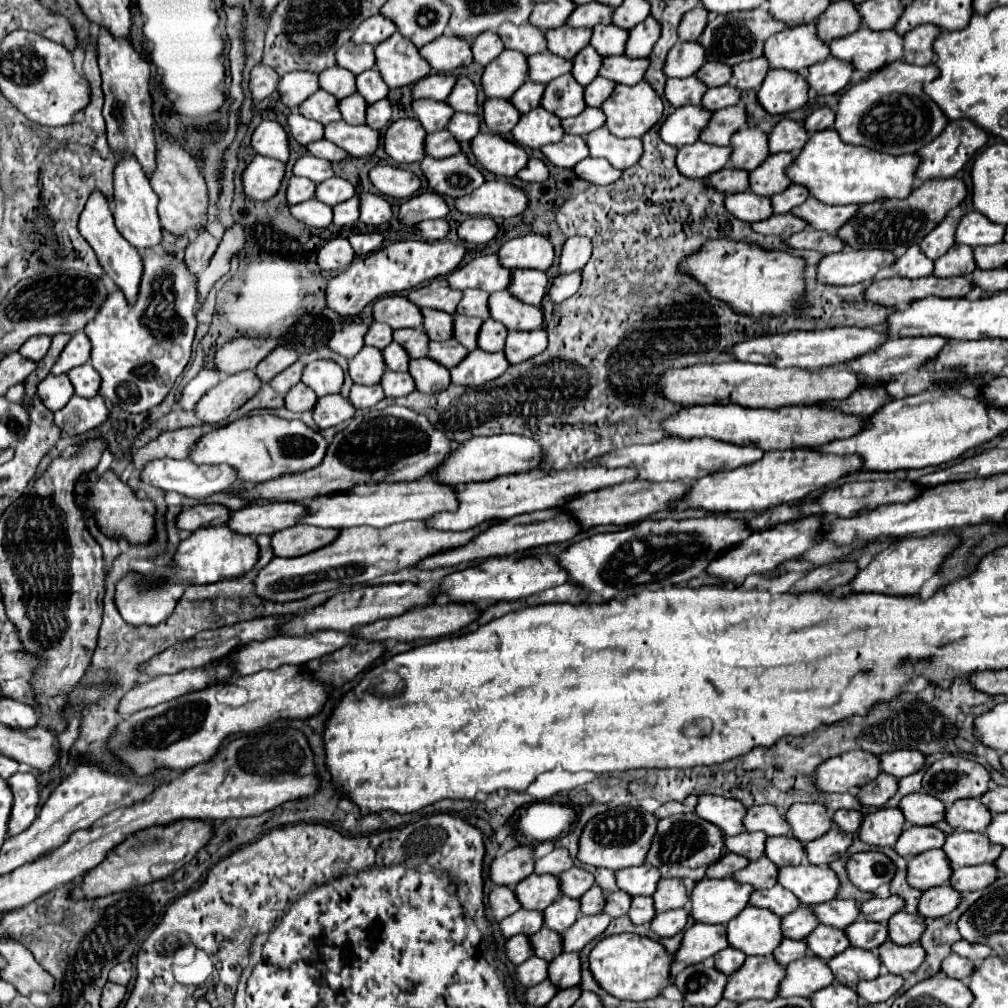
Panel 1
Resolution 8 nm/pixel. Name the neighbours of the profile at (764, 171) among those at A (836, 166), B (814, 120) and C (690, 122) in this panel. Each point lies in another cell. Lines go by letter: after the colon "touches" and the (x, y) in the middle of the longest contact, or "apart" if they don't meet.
A: touches (787, 168)
B: apart
C: apart

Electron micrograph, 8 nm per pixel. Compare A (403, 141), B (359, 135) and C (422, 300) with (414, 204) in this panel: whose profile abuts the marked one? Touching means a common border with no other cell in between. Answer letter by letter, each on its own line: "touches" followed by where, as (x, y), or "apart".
A: apart
B: apart
C: apart

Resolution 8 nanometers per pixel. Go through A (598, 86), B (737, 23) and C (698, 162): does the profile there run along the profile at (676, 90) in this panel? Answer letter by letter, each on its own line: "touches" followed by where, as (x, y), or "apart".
A: apart
B: apart
C: apart

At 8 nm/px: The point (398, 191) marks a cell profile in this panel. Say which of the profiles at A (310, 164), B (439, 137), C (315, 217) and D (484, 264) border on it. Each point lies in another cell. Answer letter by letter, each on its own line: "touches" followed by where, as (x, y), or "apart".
A: apart
B: apart
C: apart
D: apart

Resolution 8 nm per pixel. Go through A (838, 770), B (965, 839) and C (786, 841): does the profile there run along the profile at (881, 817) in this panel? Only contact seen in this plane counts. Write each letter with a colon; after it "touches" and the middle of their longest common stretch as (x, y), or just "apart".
A: apart
B: apart
C: apart

